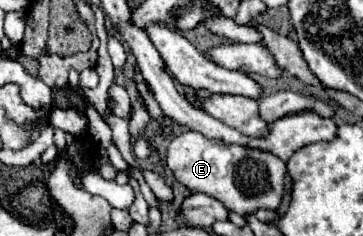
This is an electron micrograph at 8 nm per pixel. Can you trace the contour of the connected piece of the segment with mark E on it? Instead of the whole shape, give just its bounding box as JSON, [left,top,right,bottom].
[166,132,286,214]

